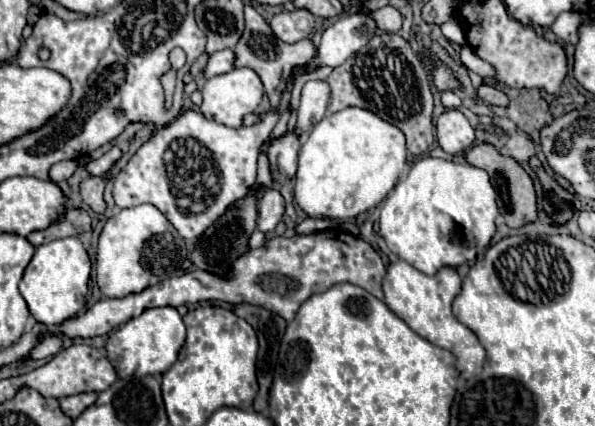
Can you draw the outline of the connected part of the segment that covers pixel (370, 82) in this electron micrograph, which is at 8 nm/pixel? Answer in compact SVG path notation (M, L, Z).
M379 33L359 53L351 55L343 65L335 67L327 77L331 85L331 111L345 107L361 107L373 111L381 119L393 123L407 137L407 149L423 155L433 145L433 95L425 67L413 47L397 33Z

